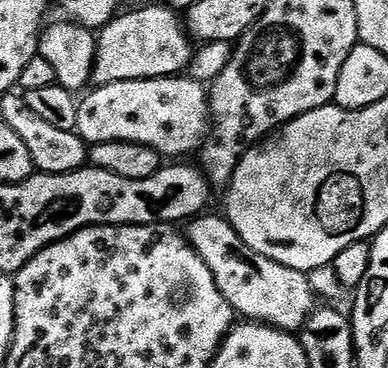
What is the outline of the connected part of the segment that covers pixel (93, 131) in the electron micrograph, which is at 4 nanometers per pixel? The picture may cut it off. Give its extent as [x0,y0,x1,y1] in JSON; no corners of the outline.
[75,74,210,158]

